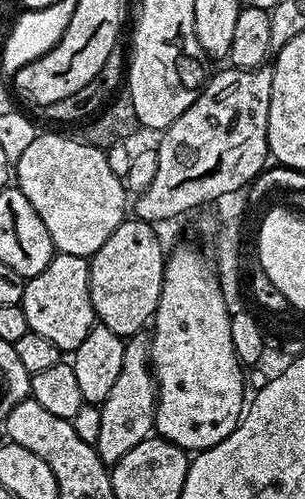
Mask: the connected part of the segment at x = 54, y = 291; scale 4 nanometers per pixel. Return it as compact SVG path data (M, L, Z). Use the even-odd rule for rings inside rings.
M54 254L47 269L43 269L43 273L26 282L20 307L30 331L39 333L39 337L47 337L47 341L51 341L51 345L55 345L63 353L76 351L79 345L83 345L83 337L87 337L87 333L95 325L89 284L89 259L84 255Z

